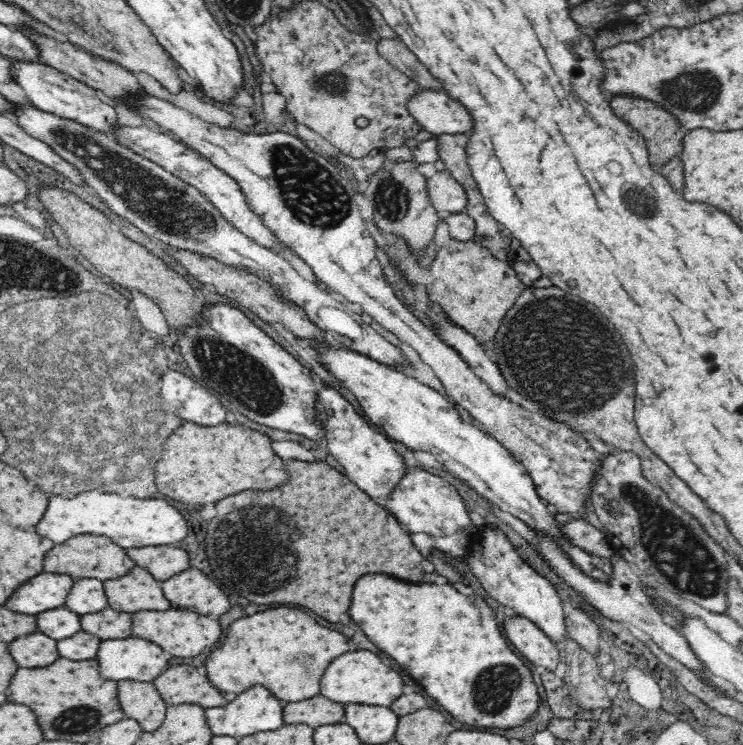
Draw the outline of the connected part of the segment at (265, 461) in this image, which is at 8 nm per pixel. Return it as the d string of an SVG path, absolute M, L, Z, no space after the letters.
M226 422L222 426L182 423L162 444L162 456L156 466L156 486L162 494L184 504L218 502L242 490L278 488L288 478L288 472L284 462L272 452L270 442L266 434L239 423Z

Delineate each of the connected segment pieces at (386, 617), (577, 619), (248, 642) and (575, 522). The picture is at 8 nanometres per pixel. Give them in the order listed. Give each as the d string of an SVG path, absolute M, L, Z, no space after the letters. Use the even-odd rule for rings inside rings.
M364 574L354 584L350 616L366 632L368 640L390 654L402 668L408 668L410 676L458 722L478 728L512 728L524 724L539 707L540 696L530 668L512 652L500 632L494 610L482 598L464 596L448 584L414 586L386 574Z
M573 609L565 616L567 635L586 651L596 655L602 647L598 625L580 609Z
M274 608L254 616L238 618L222 646L206 658L208 678L222 692L240 694L254 684L266 686L276 698L298 702L320 694L320 678L328 664L348 652L346 638L320 626L312 616L294 608Z
M570 519L560 527L568 543L574 543L576 547L588 554L609 558L615 554L615 549L607 535L604 535L600 529L594 527L586 519Z

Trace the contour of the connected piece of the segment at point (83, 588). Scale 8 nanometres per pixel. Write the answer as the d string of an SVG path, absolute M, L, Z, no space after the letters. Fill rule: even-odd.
M94 578L76 580L70 594L66 596L66 606L76 614L88 614L88 612L104 610L108 606L108 602L106 602L102 582L94 580Z

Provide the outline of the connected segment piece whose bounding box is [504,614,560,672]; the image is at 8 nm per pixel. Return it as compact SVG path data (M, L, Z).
M518 614L506 618L504 632L512 646L541 671L553 672L560 664L559 647L538 625Z

